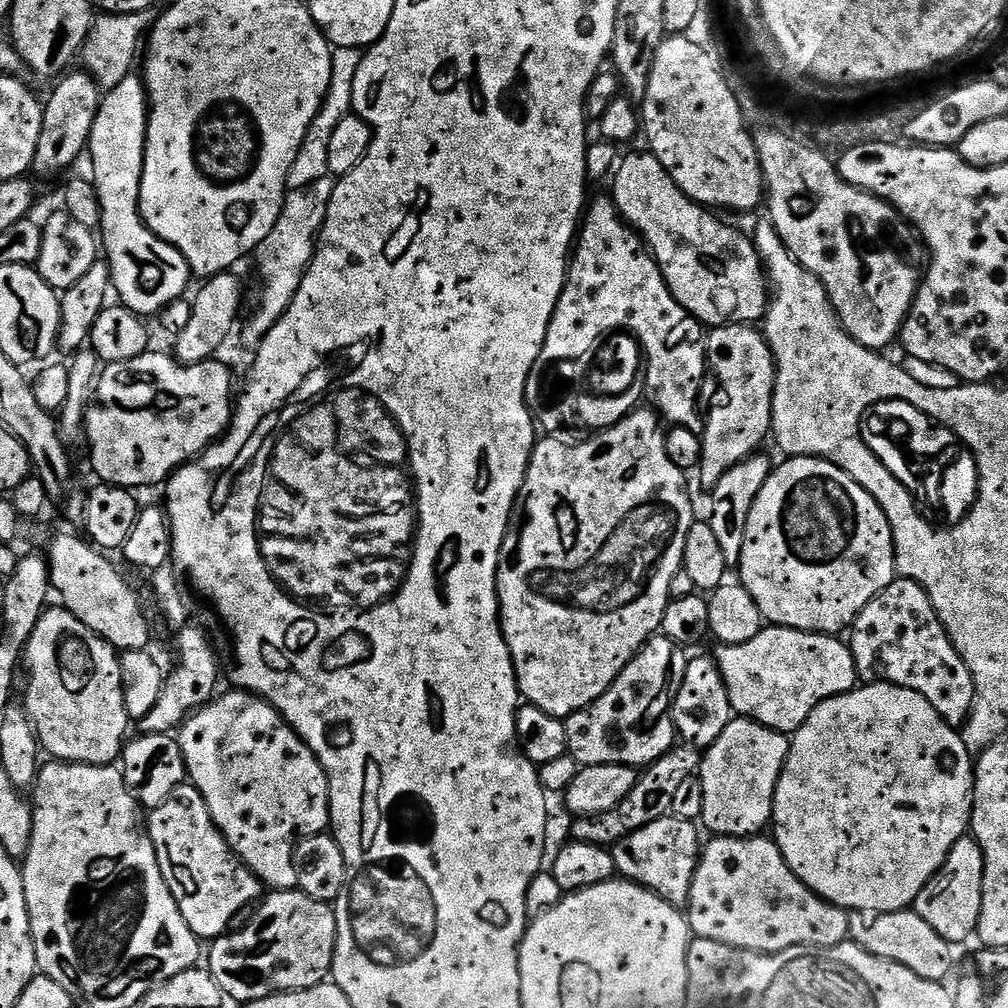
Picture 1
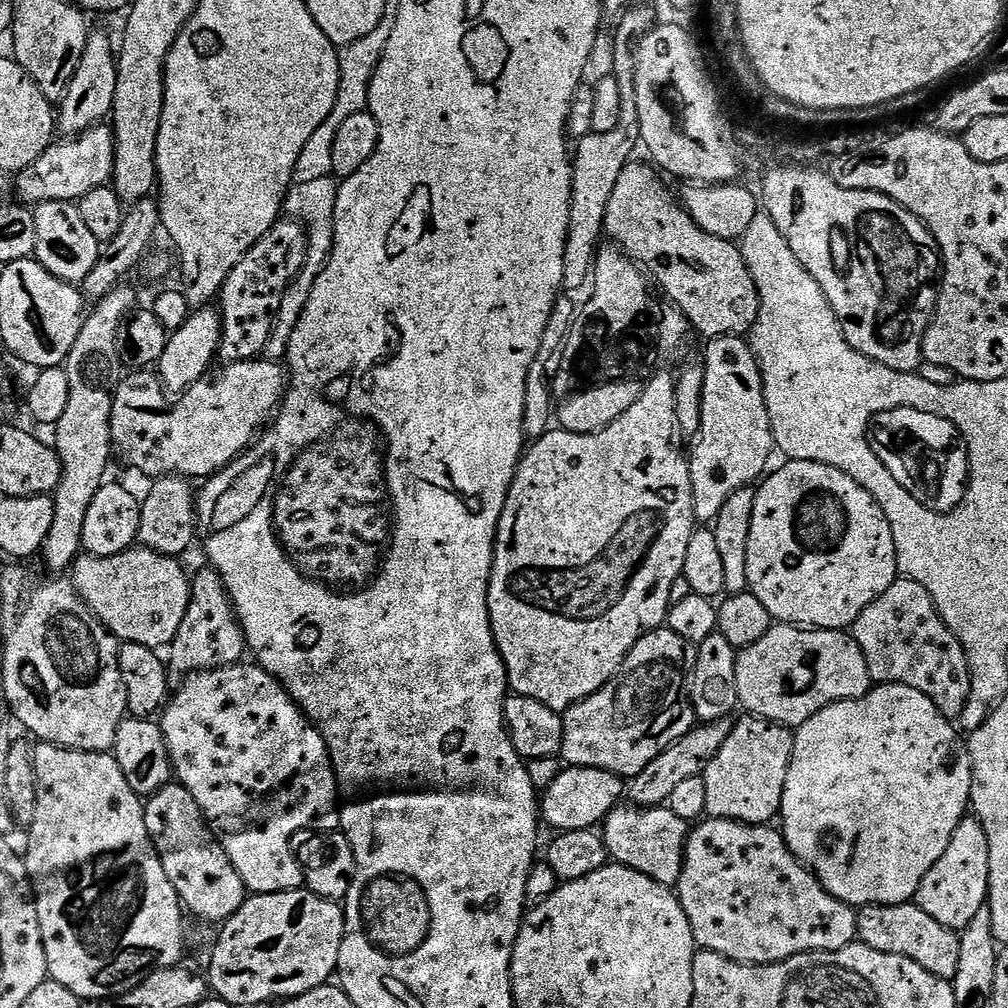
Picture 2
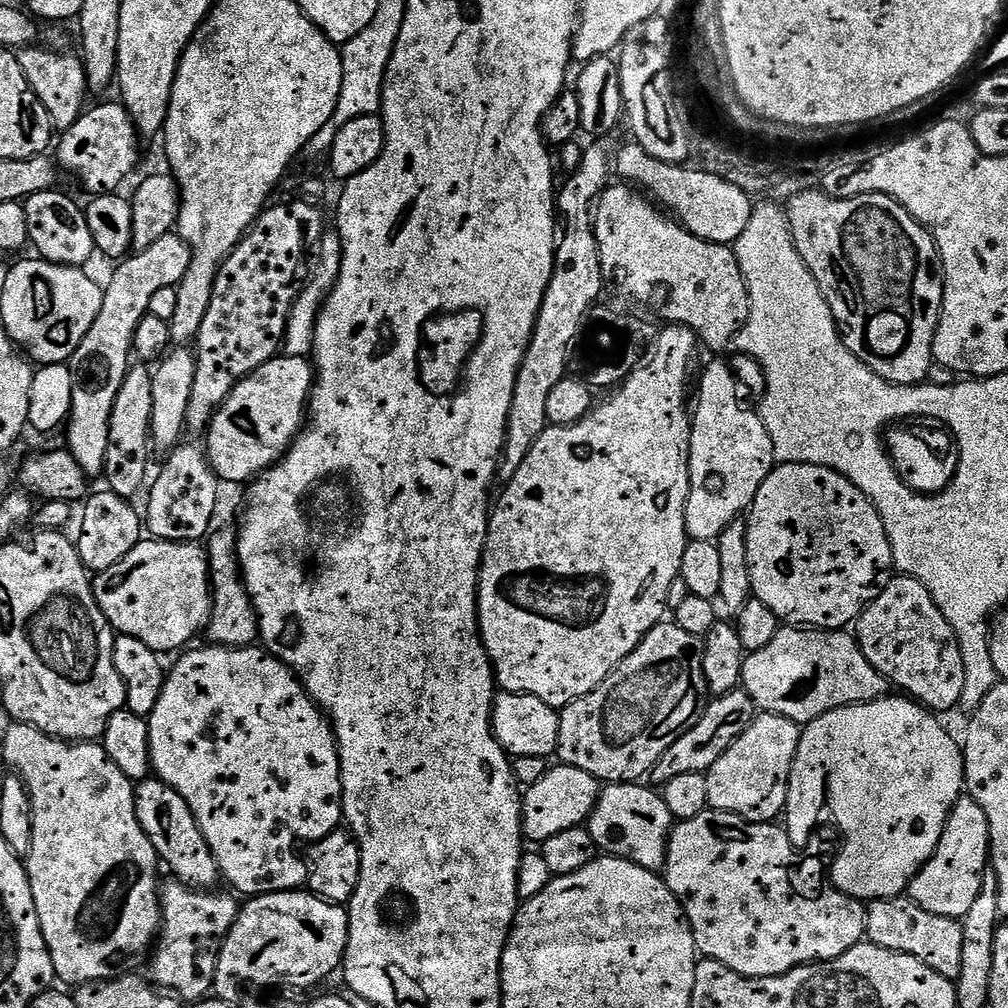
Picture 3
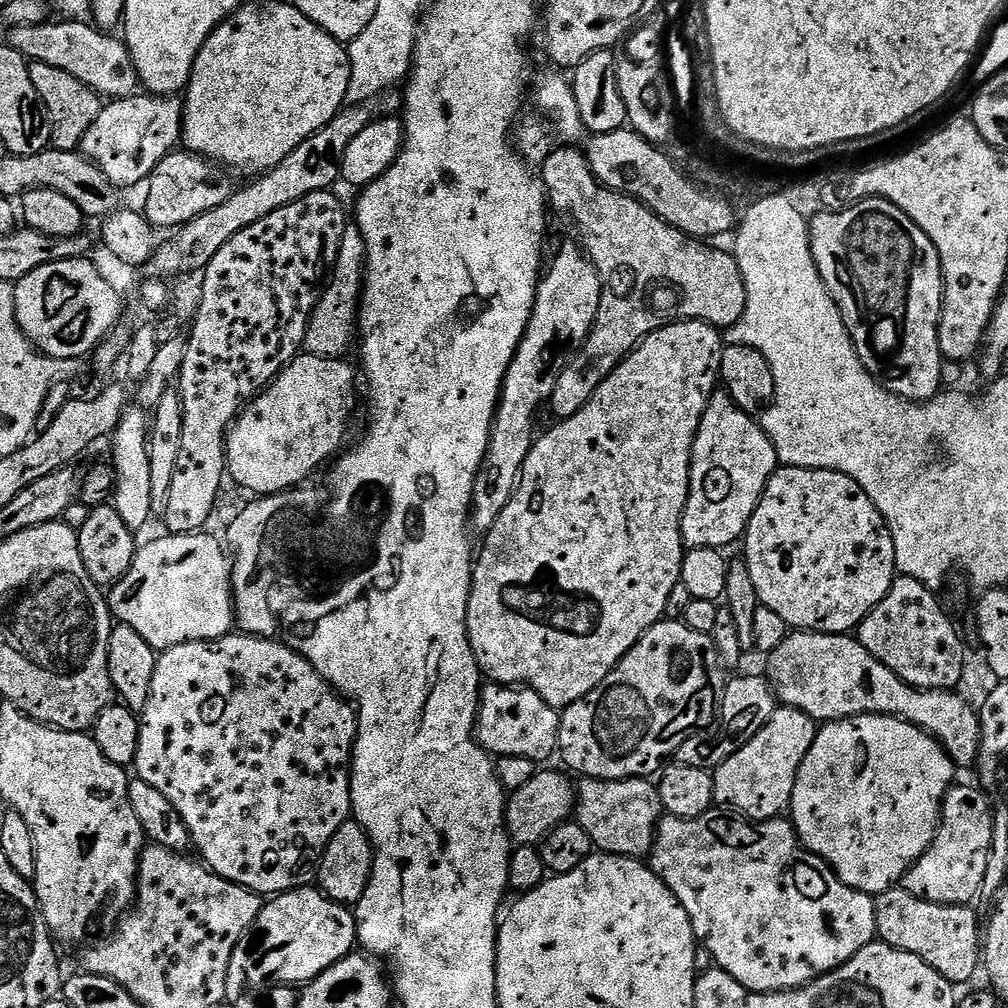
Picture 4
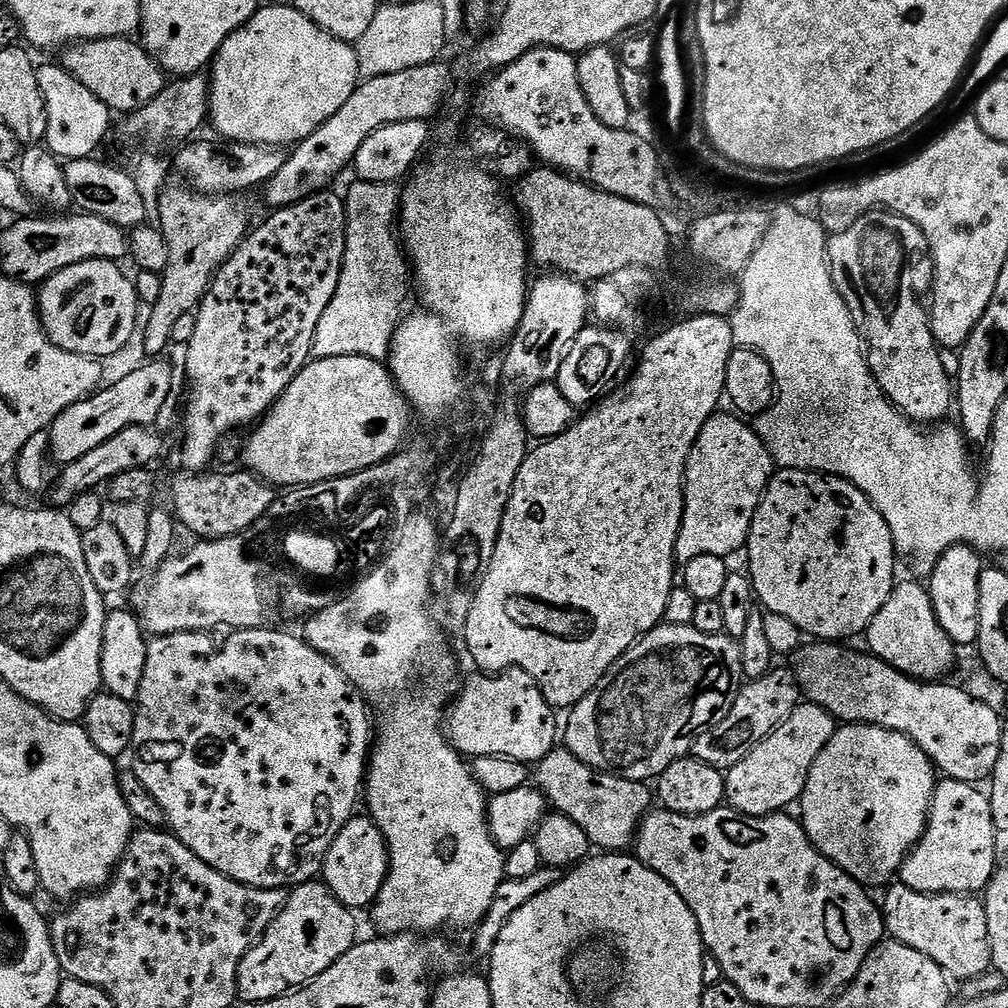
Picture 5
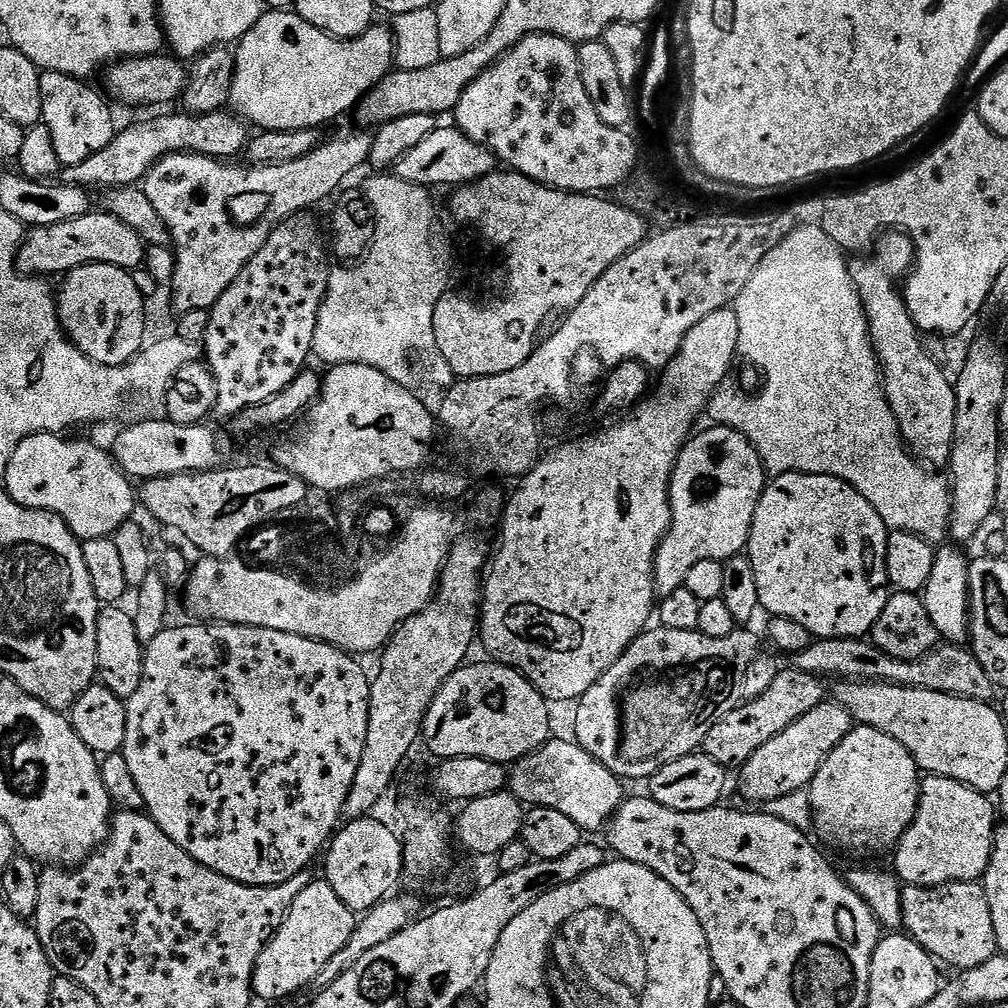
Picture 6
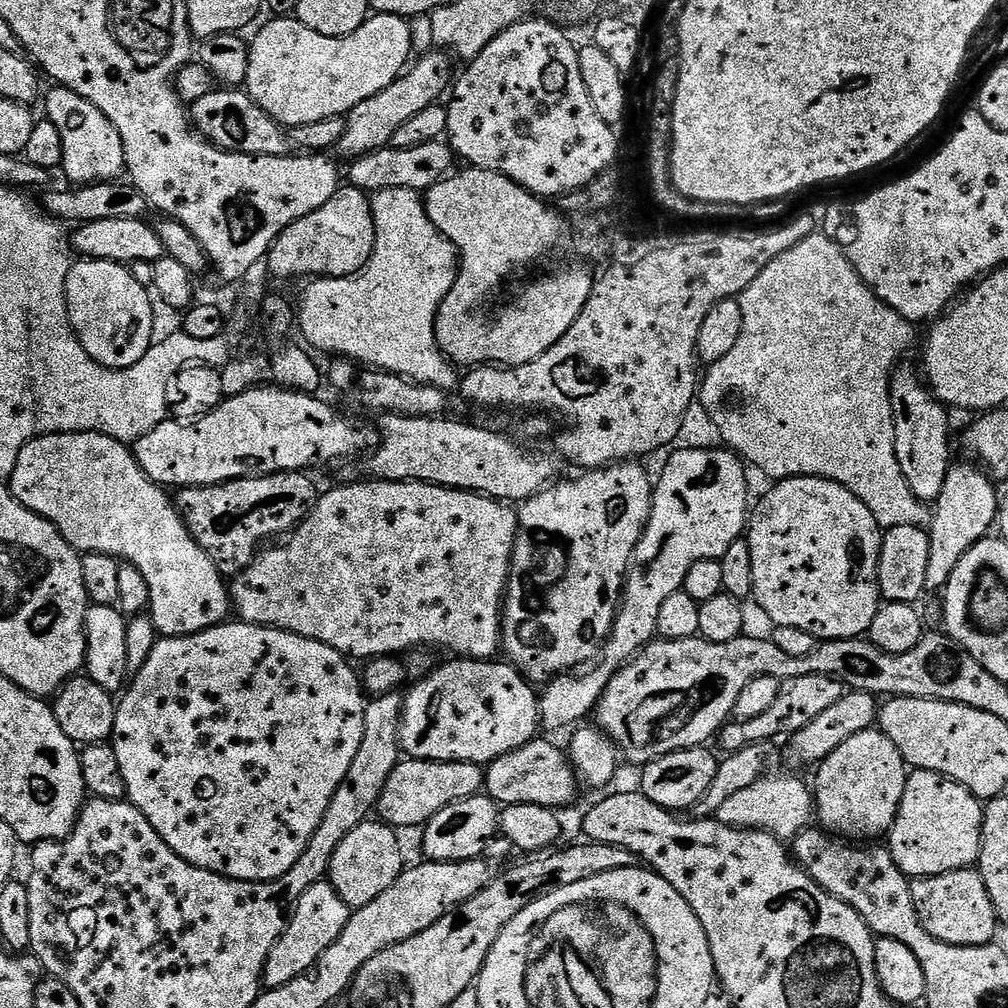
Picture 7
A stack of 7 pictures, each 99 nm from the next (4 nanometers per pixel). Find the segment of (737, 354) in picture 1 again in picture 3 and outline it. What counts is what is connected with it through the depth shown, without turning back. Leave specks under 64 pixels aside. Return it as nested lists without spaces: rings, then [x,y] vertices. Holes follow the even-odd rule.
[[[716,360],[713,364],[708,364],[704,368],[704,373],[700,376],[700,389],[694,392],[694,411],[692,417],[692,437],[690,438],[690,454],[688,455],[688,473],[690,474],[690,490],[688,491],[688,501],[686,502],[686,530],[689,537],[693,540],[710,540],[719,541],[724,531],[739,518],[740,515],[747,513],[751,509],[752,504],[756,500],[758,490],[762,486],[762,482],[766,482],[766,478],[772,473],[774,465],[777,463],[774,454],[774,442],[770,442],[770,434],[766,430],[766,426],[762,422],[759,411],[747,408],[740,401],[740,388],[736,385],[736,376],[732,373],[732,368],[722,361]]]

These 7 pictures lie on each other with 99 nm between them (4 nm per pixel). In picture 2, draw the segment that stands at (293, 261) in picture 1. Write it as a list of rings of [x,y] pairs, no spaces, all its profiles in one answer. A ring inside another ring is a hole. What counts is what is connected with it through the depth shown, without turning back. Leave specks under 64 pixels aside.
[[[332,176],[318,178],[314,182],[292,184],[288,195],[284,198],[283,211],[293,220],[300,221],[308,231],[308,249],[302,270],[294,278],[294,282],[284,291],[282,306],[278,306],[278,314],[274,322],[274,330],[270,334],[267,359],[277,362],[285,359],[290,342],[290,334],[294,334],[294,326],[302,318],[302,310],[306,310],[306,302],[310,302],[310,290],[314,290],[314,282],[318,274],[326,266],[330,250],[334,246],[334,206],[338,202],[340,184]]]

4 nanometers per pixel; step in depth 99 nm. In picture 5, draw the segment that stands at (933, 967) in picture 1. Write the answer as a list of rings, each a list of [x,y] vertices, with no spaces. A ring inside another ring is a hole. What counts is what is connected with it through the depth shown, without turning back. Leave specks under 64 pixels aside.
[[[899,882],[888,890],[884,904],[882,900],[882,915],[884,931],[891,939],[910,946],[910,950],[918,950],[918,954],[926,954],[945,976],[956,982],[976,980],[992,968],[990,926],[979,895],[922,894]]]

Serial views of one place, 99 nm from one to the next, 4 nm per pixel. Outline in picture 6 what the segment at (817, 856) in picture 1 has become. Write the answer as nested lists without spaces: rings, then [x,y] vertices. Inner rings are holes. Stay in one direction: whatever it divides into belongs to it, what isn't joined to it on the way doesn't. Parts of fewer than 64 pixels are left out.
[[[853,727],[852,732],[846,734],[846,738],[842,738],[838,747],[824,759],[806,792],[806,797],[812,803],[812,824],[820,835],[819,843],[829,844],[834,851],[845,852],[848,856],[891,853],[916,816],[921,779],[920,769],[902,742],[894,742],[894,738],[890,738],[890,734],[882,734],[882,730]]]

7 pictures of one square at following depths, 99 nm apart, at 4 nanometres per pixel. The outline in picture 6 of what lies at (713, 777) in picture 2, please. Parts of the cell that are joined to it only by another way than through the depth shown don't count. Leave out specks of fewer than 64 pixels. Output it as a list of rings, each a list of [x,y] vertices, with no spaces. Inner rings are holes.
[[[825,702],[814,706],[814,710],[810,710],[810,714],[802,714],[802,718],[798,718],[798,722],[790,722],[790,726],[786,726],[786,730],[782,730],[782,734],[770,738],[770,742],[766,742],[766,746],[761,746],[755,754],[750,754],[750,758],[738,772],[741,794],[746,799],[753,800],[756,803],[753,805],[768,806],[764,804],[772,804],[775,800],[784,800],[787,796],[794,795],[795,792],[803,793],[818,774],[824,759],[838,747],[842,738],[846,738],[846,734],[852,732],[853,727],[852,716],[839,702],[832,702],[832,704]]]

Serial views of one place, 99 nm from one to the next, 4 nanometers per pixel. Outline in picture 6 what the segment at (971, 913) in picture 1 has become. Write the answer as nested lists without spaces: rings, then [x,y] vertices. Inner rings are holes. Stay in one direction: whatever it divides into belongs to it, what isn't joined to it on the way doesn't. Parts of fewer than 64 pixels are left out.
[[[925,775],[920,781],[916,816],[894,849],[895,875],[905,885],[927,888],[950,882],[979,881],[988,868],[997,827],[997,809],[985,793],[954,778]]]

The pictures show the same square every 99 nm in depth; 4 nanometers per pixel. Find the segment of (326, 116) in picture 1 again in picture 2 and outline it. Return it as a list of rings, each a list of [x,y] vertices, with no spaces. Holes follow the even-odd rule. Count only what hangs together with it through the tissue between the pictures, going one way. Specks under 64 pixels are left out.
[[[386,18],[374,30],[370,30],[370,34],[366,34],[366,38],[358,38],[358,42],[345,44],[339,49],[340,77],[338,78],[338,98],[334,98],[334,110],[330,110],[330,118],[326,118],[326,122],[322,122],[322,126],[318,126],[318,130],[314,130],[310,142],[306,142],[302,154],[298,154],[298,162],[294,162],[292,184],[314,182],[318,178],[332,176],[334,137],[338,135],[338,130],[345,124],[346,118],[351,118],[353,114],[367,109],[370,82],[374,78],[374,70],[386,50],[386,42],[390,42],[391,29],[392,20]]]

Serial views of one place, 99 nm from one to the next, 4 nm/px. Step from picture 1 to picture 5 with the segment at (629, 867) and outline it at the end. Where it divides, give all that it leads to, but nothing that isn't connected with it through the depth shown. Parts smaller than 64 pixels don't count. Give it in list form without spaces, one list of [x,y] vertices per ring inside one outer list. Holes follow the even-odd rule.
[[[563,746],[553,748],[550,754],[546,754],[546,758],[542,758],[539,764],[535,765],[534,784],[543,792],[545,800],[559,815],[569,816],[571,820],[578,822],[578,826],[582,826],[582,830],[586,830],[592,845],[612,854],[633,847],[640,822],[648,815],[654,804],[654,792],[647,783],[611,776],[608,772],[595,772],[590,766],[586,766],[586,762],[579,760],[574,753]]]

